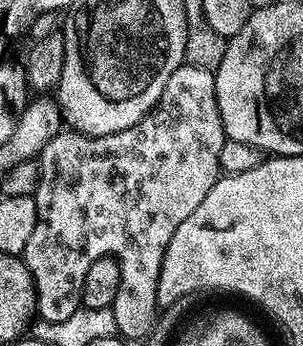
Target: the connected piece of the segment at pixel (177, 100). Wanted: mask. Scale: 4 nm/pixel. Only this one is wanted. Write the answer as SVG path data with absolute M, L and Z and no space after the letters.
M188 63L178 67L174 75L170 76L170 80L166 80L166 88L160 99L157 100L156 107L138 124L134 124L130 128L122 128L122 132L114 132L97 138L92 138L88 134L80 134L71 128L61 129L59 134L55 134L46 144L46 148L42 148L42 152L38 155L39 178L34 193L36 223L34 224L34 233L26 243L22 255L36 289L36 314L45 322L61 322L74 316L74 312L81 309L82 280L86 280L86 272L89 271L90 266L96 260L109 257L108 254L111 250L132 250L132 238L128 238L128 234L124 234L124 230L140 230L140 218L152 218L152 278L140 278L140 282L144 282L144 286L152 286L152 290L158 292L160 269L164 253L170 244L170 236L174 236L174 232L178 232L178 224L182 224L182 220L186 220L186 216L190 216L190 212L194 212L194 208L198 208L198 204L202 204L202 200L206 200L206 192L210 192L210 188L214 188L216 181L222 177L218 156L222 152L225 137L222 116L218 112L216 75L211 70L198 68L196 65Z

